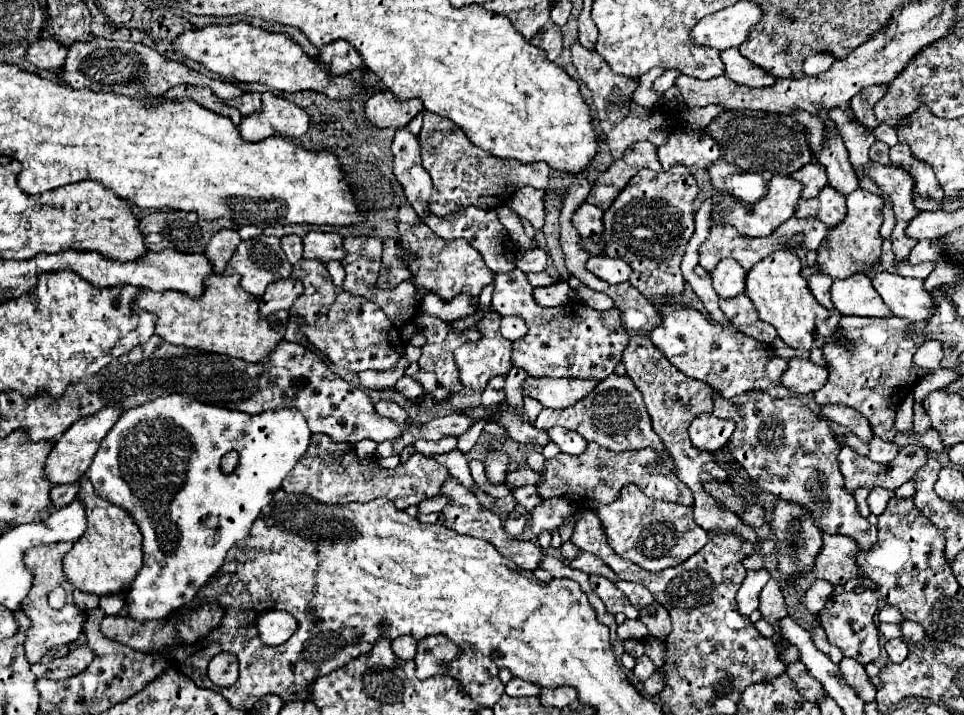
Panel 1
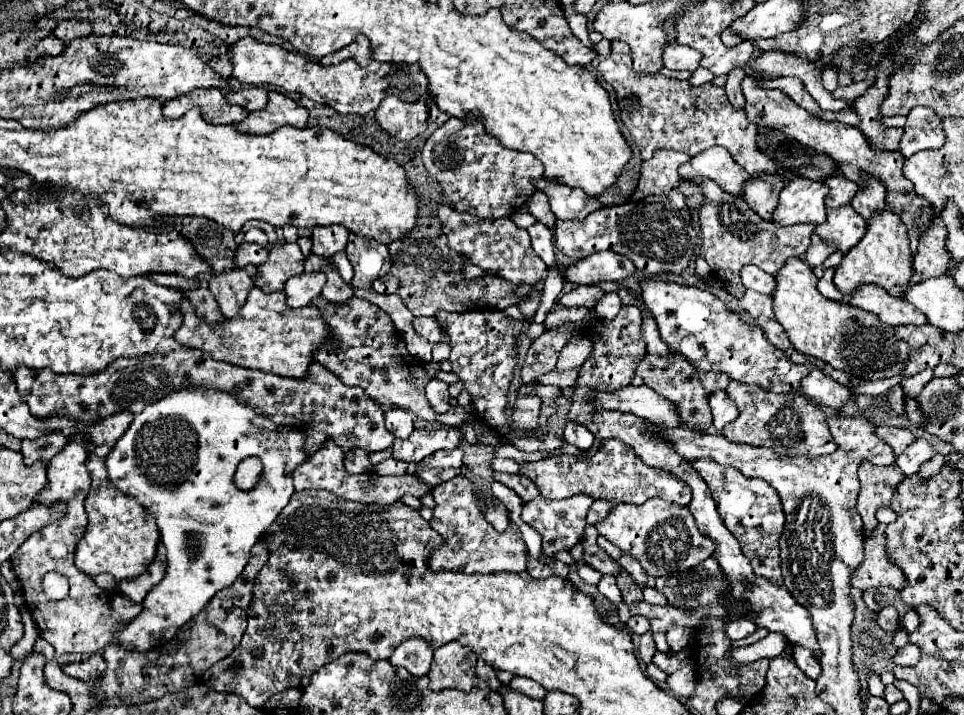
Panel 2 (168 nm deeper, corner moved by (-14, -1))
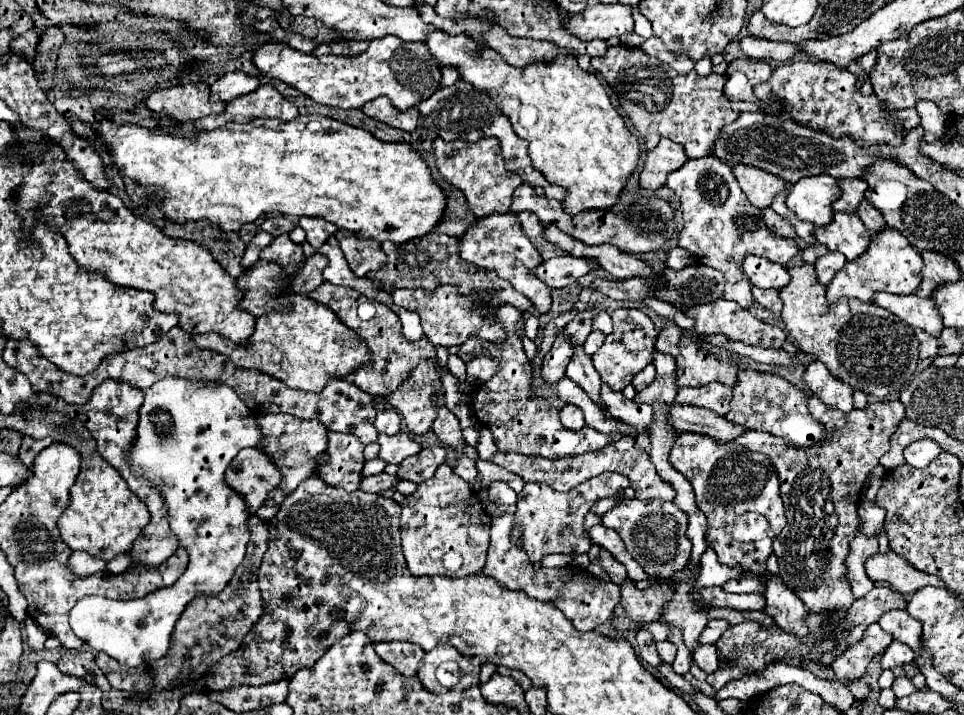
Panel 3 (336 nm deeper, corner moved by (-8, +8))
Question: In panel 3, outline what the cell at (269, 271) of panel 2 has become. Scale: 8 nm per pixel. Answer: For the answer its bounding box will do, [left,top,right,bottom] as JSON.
[260,234,304,274]

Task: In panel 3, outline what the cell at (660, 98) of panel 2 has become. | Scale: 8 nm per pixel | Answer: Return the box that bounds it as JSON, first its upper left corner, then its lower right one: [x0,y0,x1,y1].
[592,46,740,158]

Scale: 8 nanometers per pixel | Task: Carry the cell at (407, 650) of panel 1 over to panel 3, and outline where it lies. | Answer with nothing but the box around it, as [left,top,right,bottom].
[374,642,424,676]

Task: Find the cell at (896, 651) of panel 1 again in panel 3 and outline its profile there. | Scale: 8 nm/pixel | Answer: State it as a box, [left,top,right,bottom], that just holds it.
[882,640,914,668]

